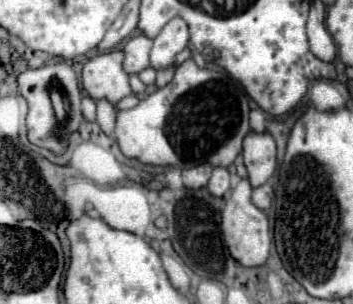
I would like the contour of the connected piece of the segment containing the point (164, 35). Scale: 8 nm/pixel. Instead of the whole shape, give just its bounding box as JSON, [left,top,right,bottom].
[151,17,189,71]

